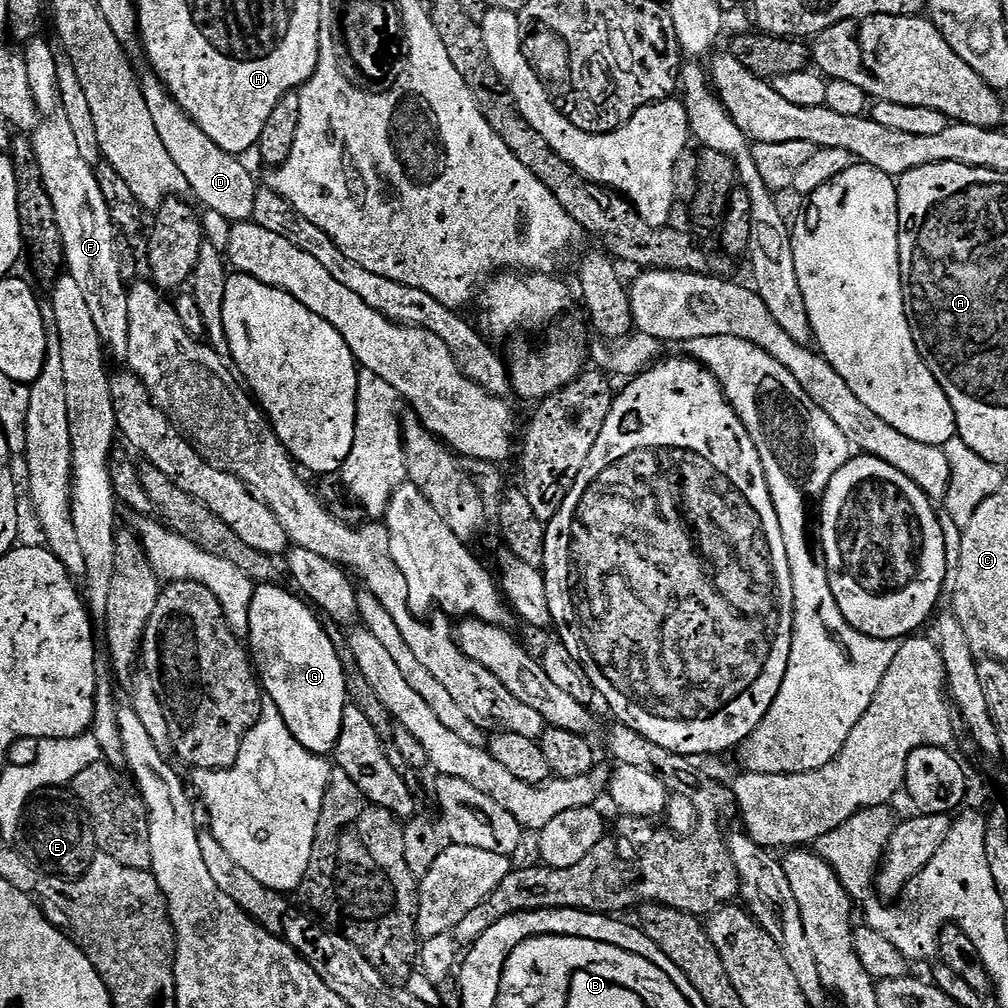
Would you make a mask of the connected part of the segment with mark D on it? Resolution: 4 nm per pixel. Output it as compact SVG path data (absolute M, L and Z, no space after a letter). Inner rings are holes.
M155 74L145 75L142 80L146 106L150 106L150 118L154 118L154 126L162 143L170 153L170 158L182 170L182 178L186 178L191 195L197 196L212 212L217 212L227 222L251 221L254 214L254 198L258 181L248 173L243 159L231 156L222 146L210 142L206 134L178 106L172 93L164 87L160 77Z

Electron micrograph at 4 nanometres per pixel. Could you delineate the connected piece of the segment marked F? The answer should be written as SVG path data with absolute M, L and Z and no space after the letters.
M35 38L23 45L22 55L30 78L36 111L42 117L31 133L30 141L42 170L42 182L48 191L50 202L53 203L54 214L57 215L67 275L72 276L82 289L105 349L111 355L113 352L120 358L127 357L130 338L128 288L118 270L118 258L114 252L118 233L112 224L110 210L106 210L106 198L102 198L102 190L98 190L95 169L87 165L81 157L70 123L60 107L56 77L57 51L53 51L42 38Z

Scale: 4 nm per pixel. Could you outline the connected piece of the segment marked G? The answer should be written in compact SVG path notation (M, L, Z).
M276 582L262 584L253 591L246 644L254 661L254 671L261 689L266 693L267 699L278 706L278 714L282 714L282 722L286 722L290 734L298 738L298 742L315 756L327 757L335 753L342 730L344 709L350 704L348 676L339 654L336 653L339 652L338 645L328 637L327 627L323 623L320 625L321 617L295 591L287 592L278 585Z

